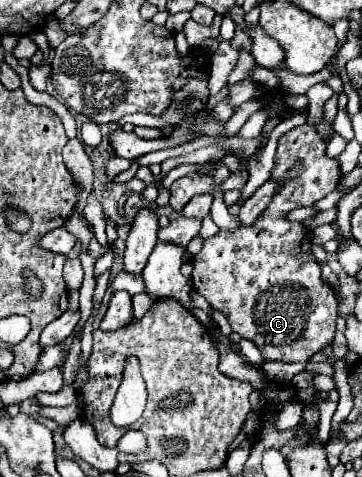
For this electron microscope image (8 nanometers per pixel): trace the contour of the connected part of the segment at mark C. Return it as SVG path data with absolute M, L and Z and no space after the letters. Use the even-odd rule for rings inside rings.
M304 123L284 133L278 139L272 177L280 179L288 171L288 167L296 163L296 159L304 163L304 171L294 181L288 181L282 185L282 189L274 195L268 209L250 227L216 233L214 237L204 241L204 247L192 259L194 271L190 279L192 279L194 291L200 293L216 311L220 311L228 319L232 331L240 333L244 339L254 341L266 361L284 361L284 363L308 361L314 353L318 353L326 343L334 339L336 317L338 317L336 293L320 277L320 265L312 255L310 241L306 239L308 229L302 227L300 223L290 223L284 219L288 211L296 207L310 207L318 199L326 197L330 191L336 189L338 181L342 179L340 161L336 157L326 155L326 145L328 145L328 135L322 135L316 129L316 125L310 125L310 123Z

